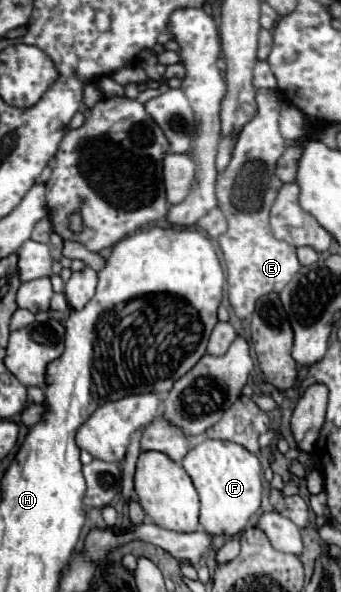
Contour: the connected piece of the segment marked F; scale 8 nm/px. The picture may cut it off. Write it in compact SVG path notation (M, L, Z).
M205 439L185 455L181 465L193 479L193 485L201 497L201 513L199 513L201 527L209 535L233 537L241 533L261 507L263 483L257 455L249 453L245 447L233 441Z

